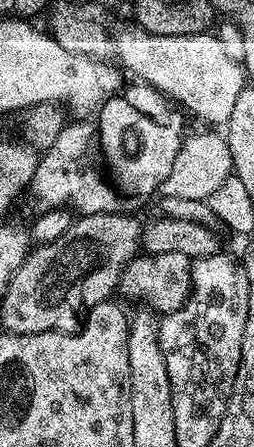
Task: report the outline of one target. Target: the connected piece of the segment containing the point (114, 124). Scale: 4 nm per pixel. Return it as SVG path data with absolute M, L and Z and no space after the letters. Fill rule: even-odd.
M123 95L108 97L100 108L101 114L106 114L106 121L98 128L100 154L109 180L117 185L121 194L128 193L134 197L158 193L163 183L174 167L174 160L181 150L184 131L177 123L162 124L153 121L135 109ZM127 131L135 131L142 157L130 157L124 147L124 137Z

